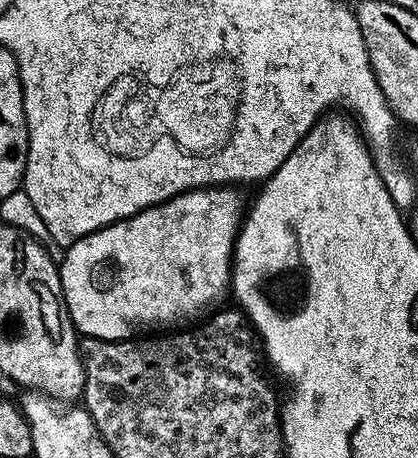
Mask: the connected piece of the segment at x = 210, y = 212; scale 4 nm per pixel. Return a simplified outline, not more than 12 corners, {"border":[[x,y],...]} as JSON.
{"border":[[198,188],[66,245],[80,337],[198,321],[245,200]]}

